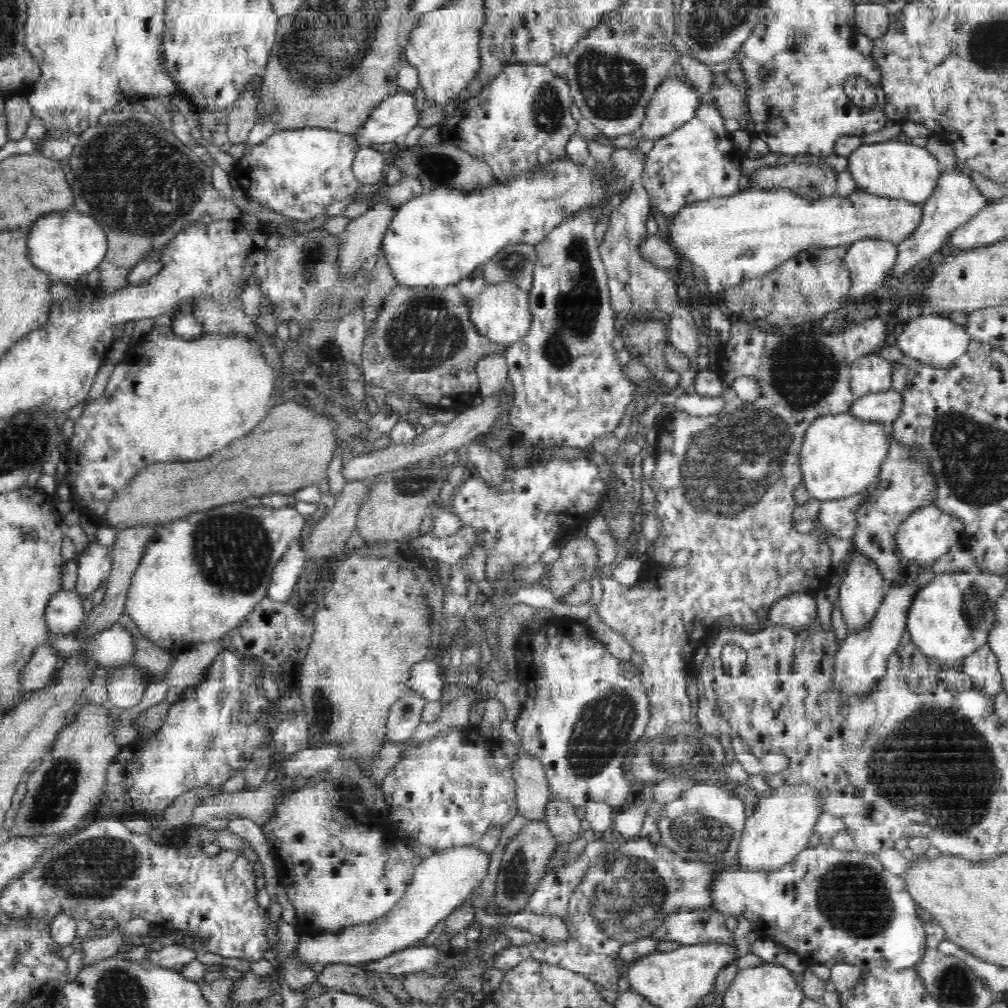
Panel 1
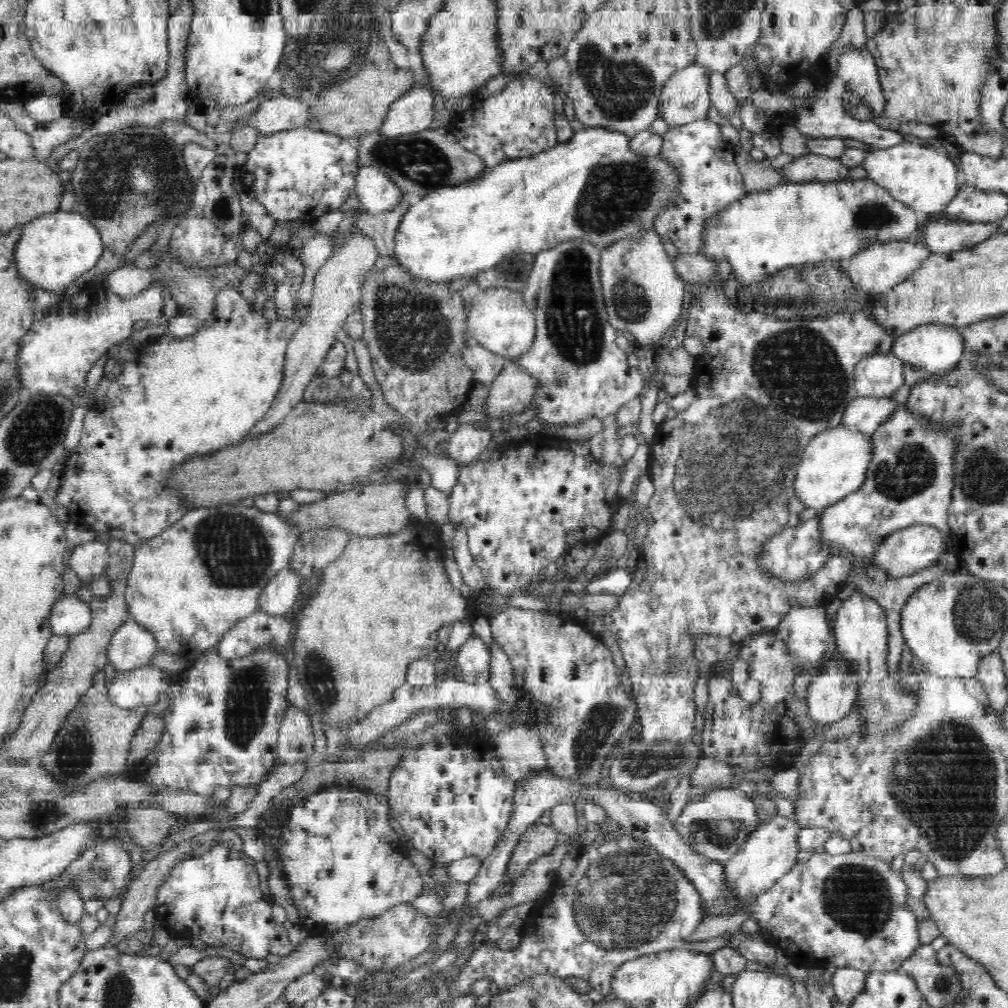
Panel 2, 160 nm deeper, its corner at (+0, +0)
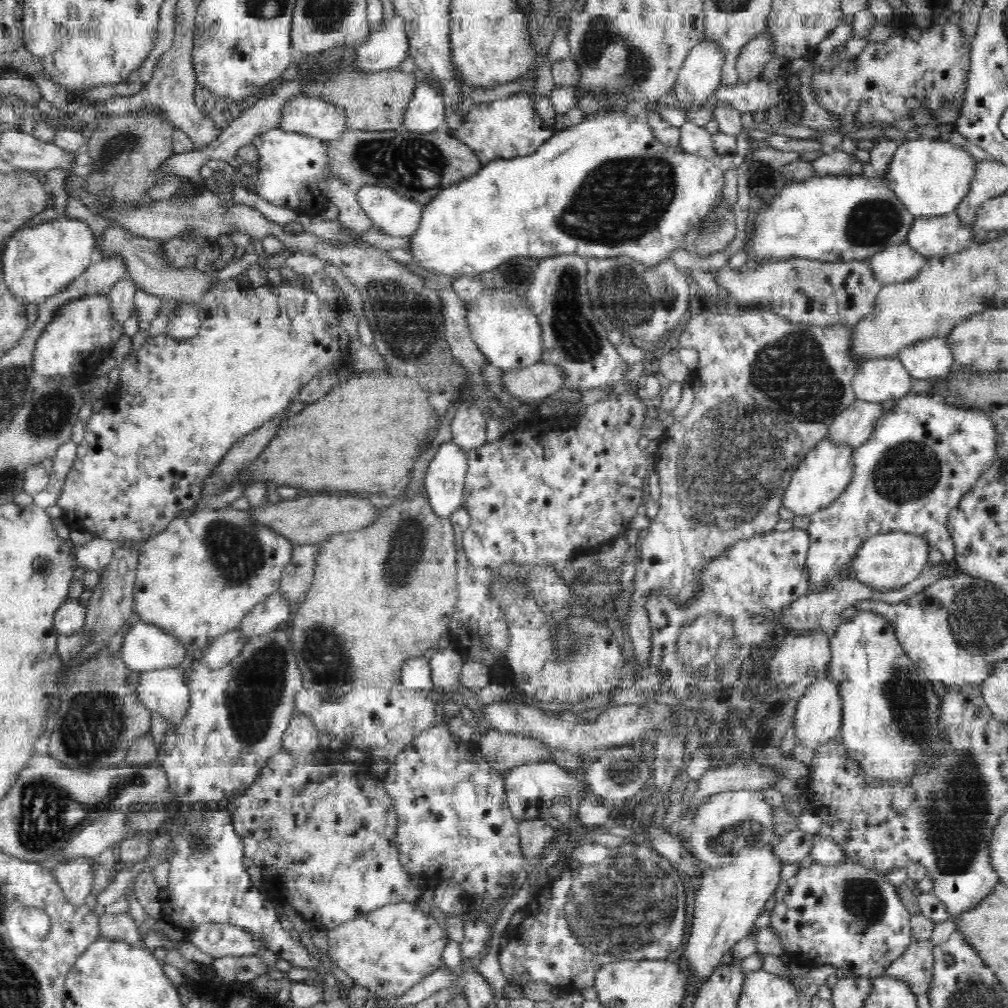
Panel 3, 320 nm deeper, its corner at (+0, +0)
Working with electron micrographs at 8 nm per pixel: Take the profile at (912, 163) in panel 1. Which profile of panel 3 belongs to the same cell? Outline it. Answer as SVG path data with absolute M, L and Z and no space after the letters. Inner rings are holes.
M920 138L901 143L880 178L916 219L943 216L955 210L966 196L974 166L966 150L952 143Z

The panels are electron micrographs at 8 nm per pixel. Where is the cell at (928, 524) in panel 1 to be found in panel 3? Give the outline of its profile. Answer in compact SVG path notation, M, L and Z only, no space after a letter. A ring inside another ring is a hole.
M892 531L873 536L865 542L865 546L858 551L858 556L848 567L860 572L860 579L877 588L898 588L902 584L912 582L930 565L928 552L929 540L922 534L914 532Z

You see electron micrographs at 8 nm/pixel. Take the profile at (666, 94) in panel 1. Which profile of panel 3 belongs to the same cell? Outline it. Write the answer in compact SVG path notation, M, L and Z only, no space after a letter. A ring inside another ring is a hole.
M698 44L698 47L689 52L686 60L682 63L674 82L674 94L678 100L678 110L700 110L704 108L716 91L721 87L722 51L718 47L709 44Z

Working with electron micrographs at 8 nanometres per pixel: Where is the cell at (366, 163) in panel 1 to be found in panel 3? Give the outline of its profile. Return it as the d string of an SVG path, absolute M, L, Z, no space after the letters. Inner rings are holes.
M384 184L362 185L356 195L362 210L374 221L376 226L385 230L386 235L409 238L410 232L416 232L422 206L414 199L406 198L397 190Z

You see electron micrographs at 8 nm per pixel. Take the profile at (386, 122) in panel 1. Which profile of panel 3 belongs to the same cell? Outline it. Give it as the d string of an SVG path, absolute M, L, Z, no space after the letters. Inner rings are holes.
M417 84L415 92L402 110L404 131L432 132L443 128L446 120L445 99L434 84Z

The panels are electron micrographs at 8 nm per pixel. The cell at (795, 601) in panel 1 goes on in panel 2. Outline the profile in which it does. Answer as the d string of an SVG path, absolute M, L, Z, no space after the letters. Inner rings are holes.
M796 604L782 616L782 620L776 627L777 634L788 645L788 648L794 651L794 655L798 657L798 663L805 666L807 670L814 669L817 671L827 660L826 646L828 646L828 639L830 638L830 628L826 616L826 606L824 605Z

